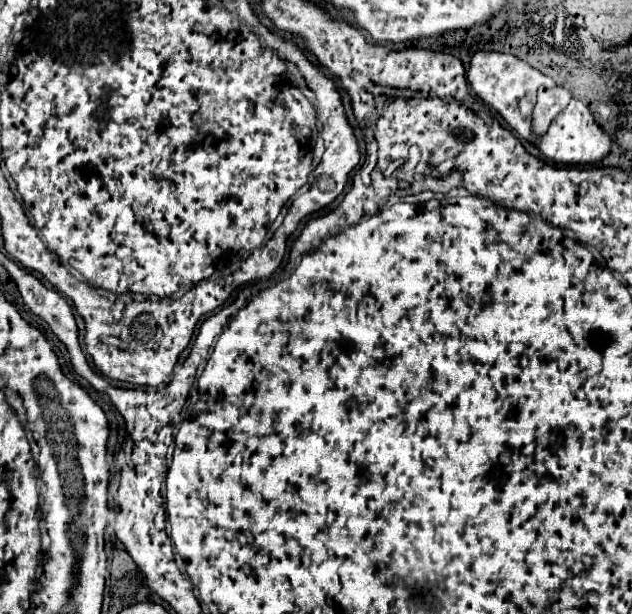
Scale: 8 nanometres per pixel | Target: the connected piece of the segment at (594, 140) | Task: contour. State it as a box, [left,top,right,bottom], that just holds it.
[537,99,611,165]

